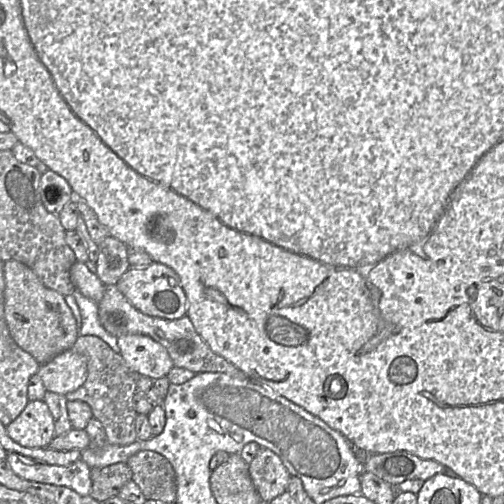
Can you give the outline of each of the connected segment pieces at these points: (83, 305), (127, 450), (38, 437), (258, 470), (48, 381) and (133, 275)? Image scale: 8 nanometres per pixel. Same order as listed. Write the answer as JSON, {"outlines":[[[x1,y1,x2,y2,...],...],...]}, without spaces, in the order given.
{"outlines":[[[78,289,74,290,73,296,81,313,81,326,79,330,80,335,98,336,114,351,119,353,118,338,108,333,103,327,99,319,98,304,84,296]],[[136,440,128,445,111,445,109,443,103,446,89,447,82,451,82,458,90,468,102,468,119,462,127,462,127,460,142,450,141,442]],[[43,400,29,401,6,431,12,440,28,448,48,447,55,437,53,416]],[[265,447,249,463,249,474,261,500,268,503,287,491,291,477,281,459]],[[68,349,50,361,40,365,35,375,42,380,48,392,67,395,70,392,81,387,87,378,87,359,84,355,79,354,72,349]],[[152,262,144,268,130,267,117,283,124,297,144,314,164,319,179,319,187,313,187,298,178,274,169,266]]]}

